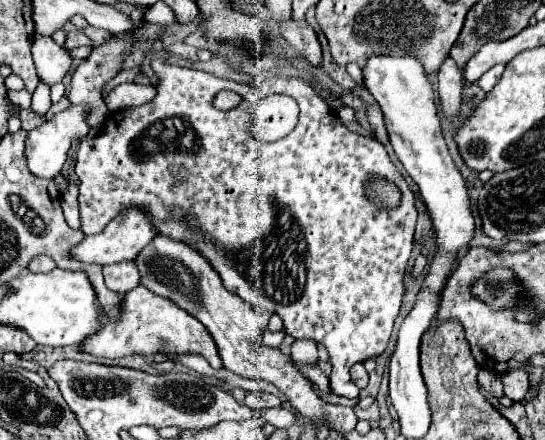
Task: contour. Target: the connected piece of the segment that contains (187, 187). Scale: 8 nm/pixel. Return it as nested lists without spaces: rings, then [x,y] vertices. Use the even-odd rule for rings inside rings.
[[[153,60],[151,66],[153,66],[153,70],[159,76],[157,96],[151,102],[143,104],[143,106],[109,114],[105,124],[103,124],[103,128],[101,128],[101,132],[93,140],[89,140],[89,138],[81,140],[81,146],[79,146],[79,152],[77,152],[77,164],[75,164],[75,174],[79,178],[81,230],[85,234],[97,234],[123,208],[127,208],[127,206],[141,206],[141,208],[145,208],[149,212],[151,220],[155,222],[157,232],[161,232],[161,234],[165,234],[169,238],[181,240],[181,242],[185,242],[189,246],[195,246],[211,262],[211,266],[219,272],[219,276],[223,280],[223,286],[227,290],[231,290],[233,294],[237,294],[239,298],[243,298],[251,306],[259,304],[261,308],[279,314],[283,324],[285,324],[285,332],[289,336],[293,336],[295,340],[313,340],[315,344],[323,346],[327,350],[327,354],[329,354],[329,360],[331,360],[331,366],[333,366],[333,372],[329,376],[333,394],[345,396],[345,398],[359,398],[359,388],[351,382],[349,368],[355,362],[363,362],[367,358],[381,356],[385,352],[387,344],[389,344],[393,322],[395,322],[395,318],[399,314],[399,308],[401,308],[401,302],[403,302],[403,294],[405,294],[407,262],[411,258],[413,232],[415,232],[415,222],[417,222],[415,194],[407,186],[407,182],[401,176],[401,172],[395,168],[395,164],[392,163],[385,146],[381,142],[377,142],[375,138],[361,136],[357,132],[351,132],[347,126],[343,126],[339,122],[339,118],[335,116],[335,112],[317,96],[317,92],[305,80],[301,80],[297,76],[291,76],[291,78],[287,78],[287,76],[273,76],[273,78],[263,80],[259,86],[247,86],[247,84],[233,82],[233,80],[221,80],[221,78],[217,78],[213,74],[207,74],[207,72],[201,72],[201,70],[173,66],[173,64],[167,64],[163,60]],[[223,88],[229,88],[229,90],[241,94],[243,96],[241,106],[237,106],[233,110],[227,110],[227,112],[215,110],[211,106],[213,94],[217,90],[223,90]],[[269,94],[287,94],[287,96],[295,98],[301,112],[299,112],[299,122],[297,122],[295,130],[287,138],[265,144],[265,142],[253,138],[247,130],[247,123],[250,117],[246,116],[245,106],[247,104],[255,104],[259,98],[269,96]],[[371,172],[379,174],[379,176],[383,176],[383,178],[387,178],[387,180],[391,180],[391,182],[395,182],[399,186],[399,190],[403,194],[403,200],[401,200],[401,204],[397,208],[389,208],[389,212],[387,210],[379,210],[365,198],[363,182],[367,180],[367,174],[371,174]]]

